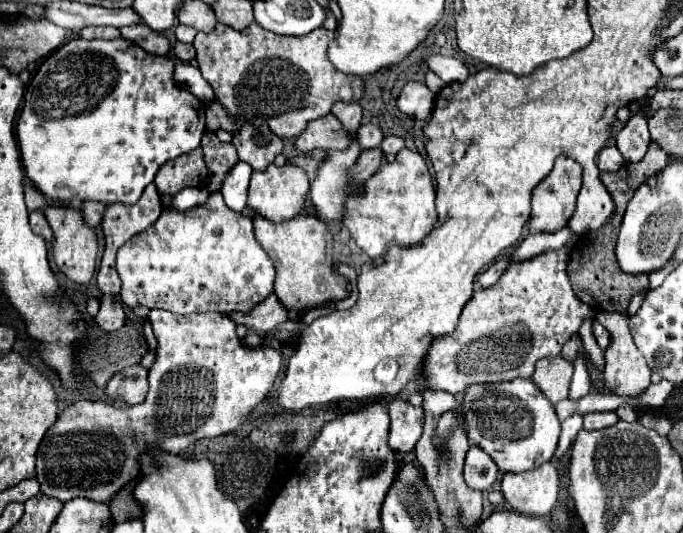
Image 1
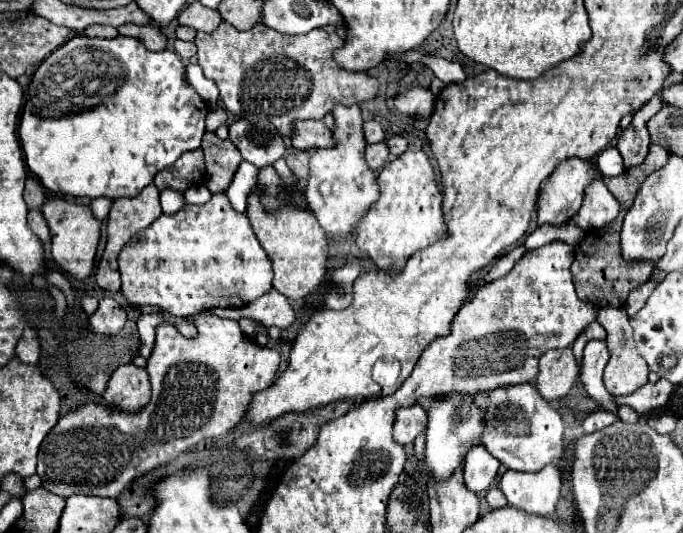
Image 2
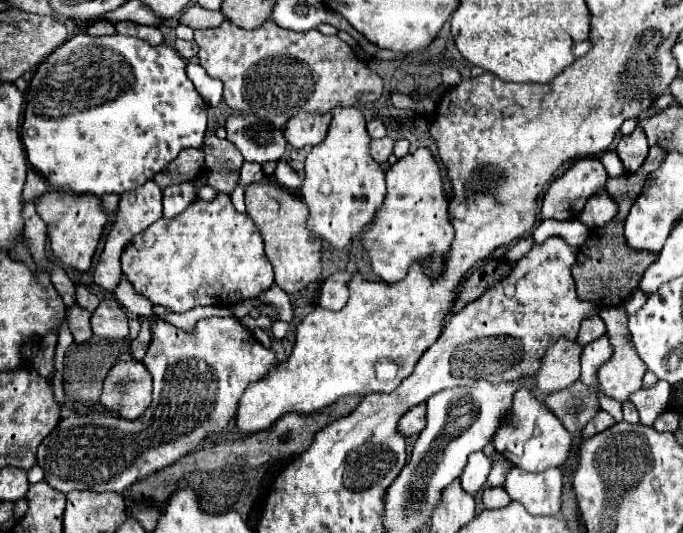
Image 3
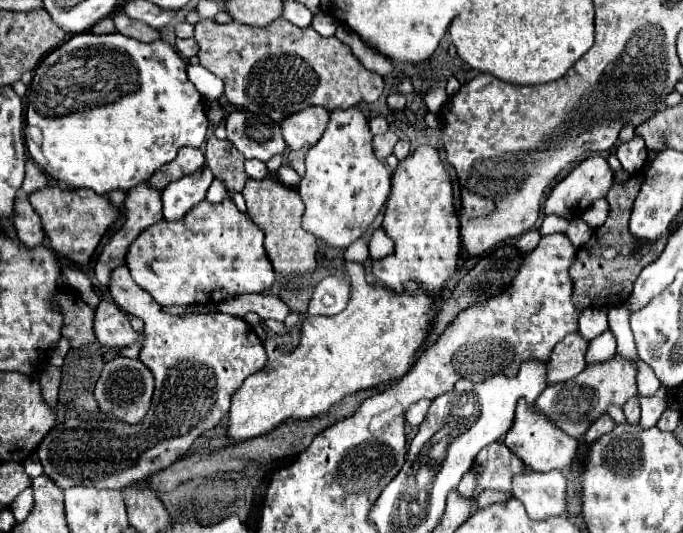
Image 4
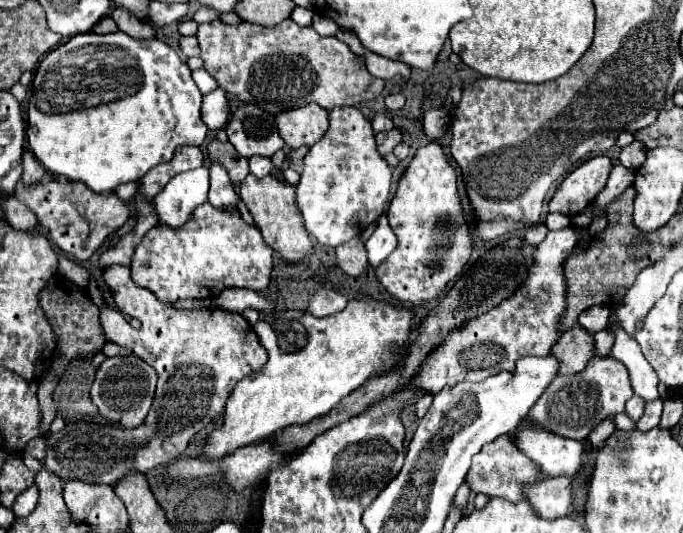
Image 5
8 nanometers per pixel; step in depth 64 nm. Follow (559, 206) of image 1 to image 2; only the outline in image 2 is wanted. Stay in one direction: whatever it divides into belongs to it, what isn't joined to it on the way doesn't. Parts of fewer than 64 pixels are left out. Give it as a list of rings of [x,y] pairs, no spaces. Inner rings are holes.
[[[571,158],[562,161],[562,166],[558,166],[548,182],[544,182],[542,190],[540,190],[540,196],[538,196],[538,224],[564,224],[568,222],[582,206],[582,200],[584,200],[584,190],[594,182],[596,174],[600,173],[596,164],[592,164],[586,161],[583,161],[579,158]]]

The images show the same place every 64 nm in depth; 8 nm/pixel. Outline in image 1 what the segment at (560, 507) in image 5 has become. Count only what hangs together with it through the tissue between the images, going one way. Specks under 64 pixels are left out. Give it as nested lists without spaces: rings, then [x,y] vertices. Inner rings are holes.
[[[550,462],[528,472],[506,472],[500,490],[516,512],[548,516],[558,500],[558,472]]]

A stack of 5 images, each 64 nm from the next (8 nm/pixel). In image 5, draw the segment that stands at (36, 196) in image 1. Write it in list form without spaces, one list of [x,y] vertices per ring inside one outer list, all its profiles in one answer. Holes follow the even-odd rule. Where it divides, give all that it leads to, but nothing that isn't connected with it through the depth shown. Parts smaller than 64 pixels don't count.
[[[24,150],[22,166],[24,166],[24,172],[22,172],[22,182],[24,182],[24,184],[40,182],[40,180],[46,176],[44,166],[40,166],[40,162],[36,162],[36,158],[32,156],[30,150]]]

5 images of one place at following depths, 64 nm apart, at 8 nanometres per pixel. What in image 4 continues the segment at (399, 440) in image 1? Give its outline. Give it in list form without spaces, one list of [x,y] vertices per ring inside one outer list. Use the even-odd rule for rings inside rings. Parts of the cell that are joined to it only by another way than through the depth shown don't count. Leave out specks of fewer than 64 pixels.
[[[420,400],[416,404],[412,404],[406,412],[406,422],[410,426],[420,426],[420,422],[426,418],[426,412],[428,412],[428,406],[430,406],[430,400]]]

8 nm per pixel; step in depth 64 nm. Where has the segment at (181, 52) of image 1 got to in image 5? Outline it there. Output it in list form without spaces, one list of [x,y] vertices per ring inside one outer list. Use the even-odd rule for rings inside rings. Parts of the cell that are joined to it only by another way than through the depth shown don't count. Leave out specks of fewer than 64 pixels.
[[[182,36],[180,48],[182,48],[184,56],[198,56],[200,54],[200,46],[198,46],[198,40],[194,36]]]

